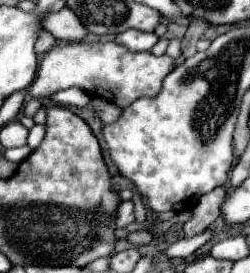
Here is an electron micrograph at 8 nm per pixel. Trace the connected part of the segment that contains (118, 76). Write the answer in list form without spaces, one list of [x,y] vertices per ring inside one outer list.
[[[75,41],[55,45],[45,53],[37,69],[37,77],[29,89],[31,97],[49,97],[55,91],[79,87],[91,97],[101,97],[125,109],[141,97],[155,97],[163,85],[163,77],[175,69],[175,59],[169,55],[155,57],[153,53],[133,53],[115,41]]]

